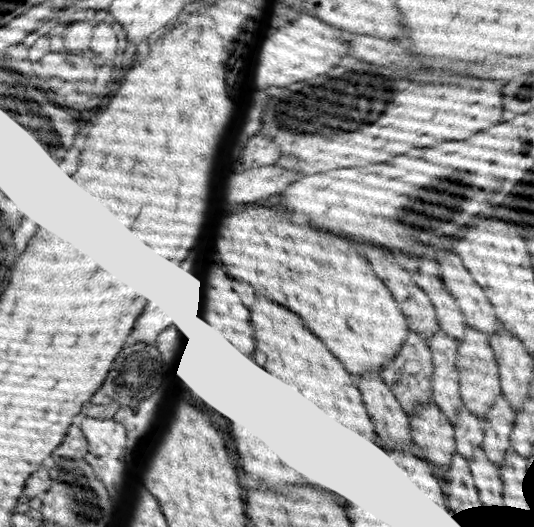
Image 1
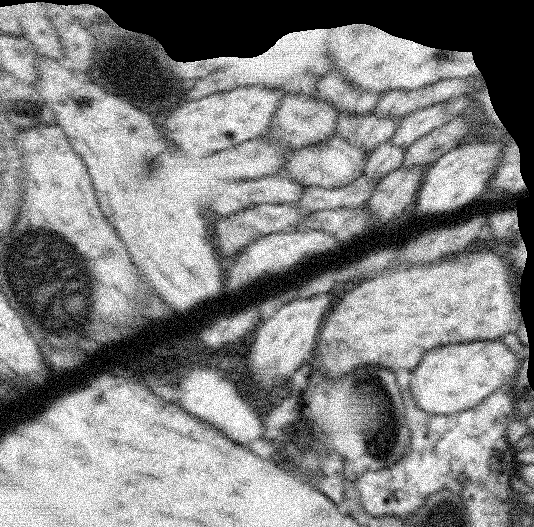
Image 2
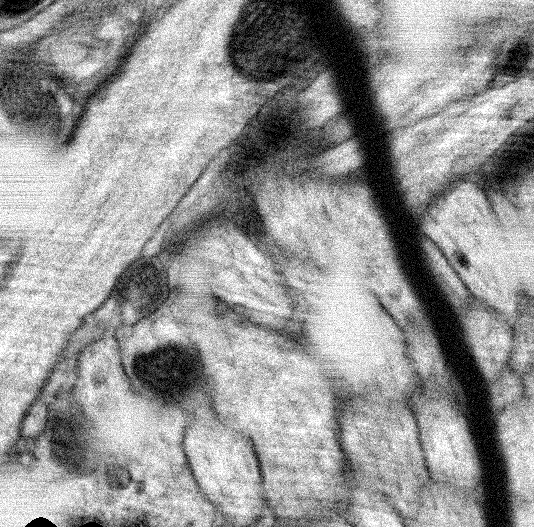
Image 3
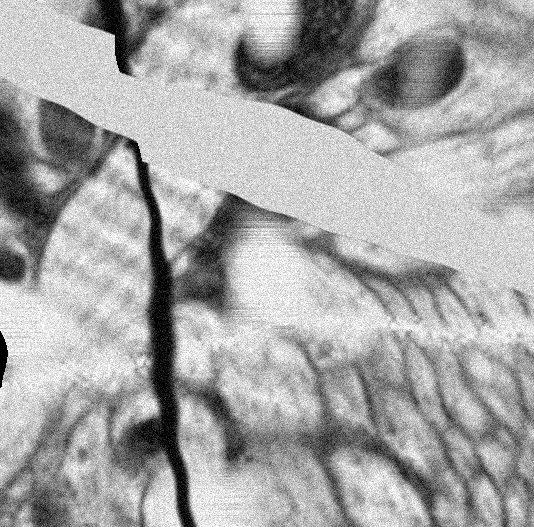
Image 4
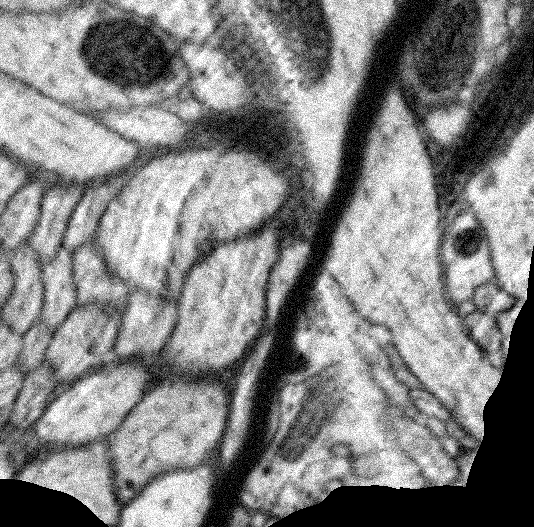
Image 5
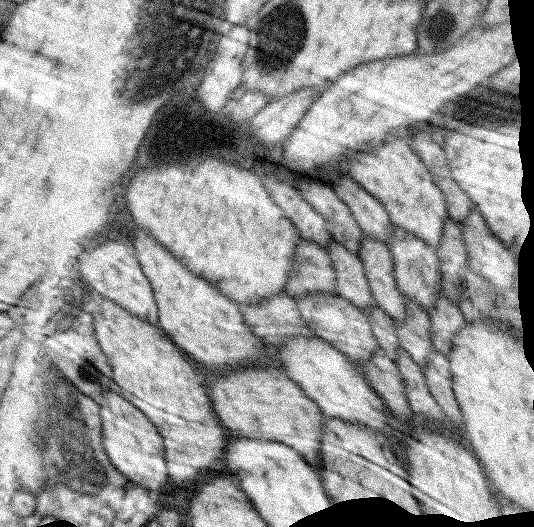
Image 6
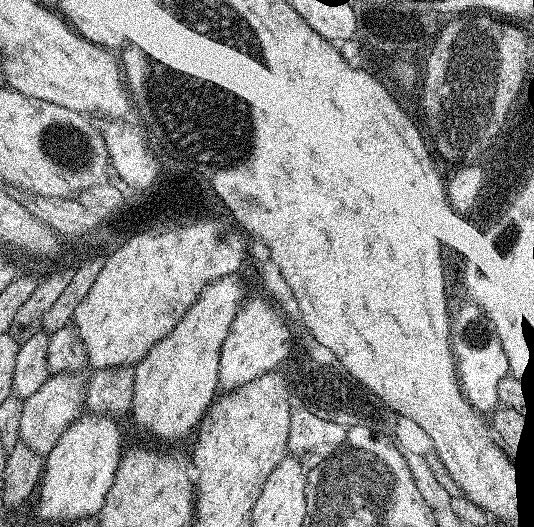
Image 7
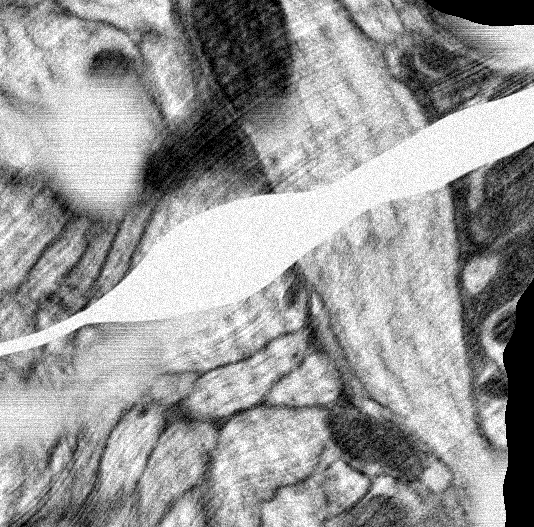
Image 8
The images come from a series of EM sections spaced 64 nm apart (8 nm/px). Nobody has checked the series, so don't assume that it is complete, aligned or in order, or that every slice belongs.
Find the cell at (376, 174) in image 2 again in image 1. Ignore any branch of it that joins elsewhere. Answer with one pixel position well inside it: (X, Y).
(467, 432)

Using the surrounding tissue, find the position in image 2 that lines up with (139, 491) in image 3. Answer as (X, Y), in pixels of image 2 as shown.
(473, 461)

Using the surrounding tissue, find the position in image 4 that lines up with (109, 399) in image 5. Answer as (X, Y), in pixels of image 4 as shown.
(357, 472)

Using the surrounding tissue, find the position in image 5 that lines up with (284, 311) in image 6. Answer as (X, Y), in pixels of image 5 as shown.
(146, 299)

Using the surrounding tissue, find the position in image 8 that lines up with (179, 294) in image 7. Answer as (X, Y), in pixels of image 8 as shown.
(251, 343)

